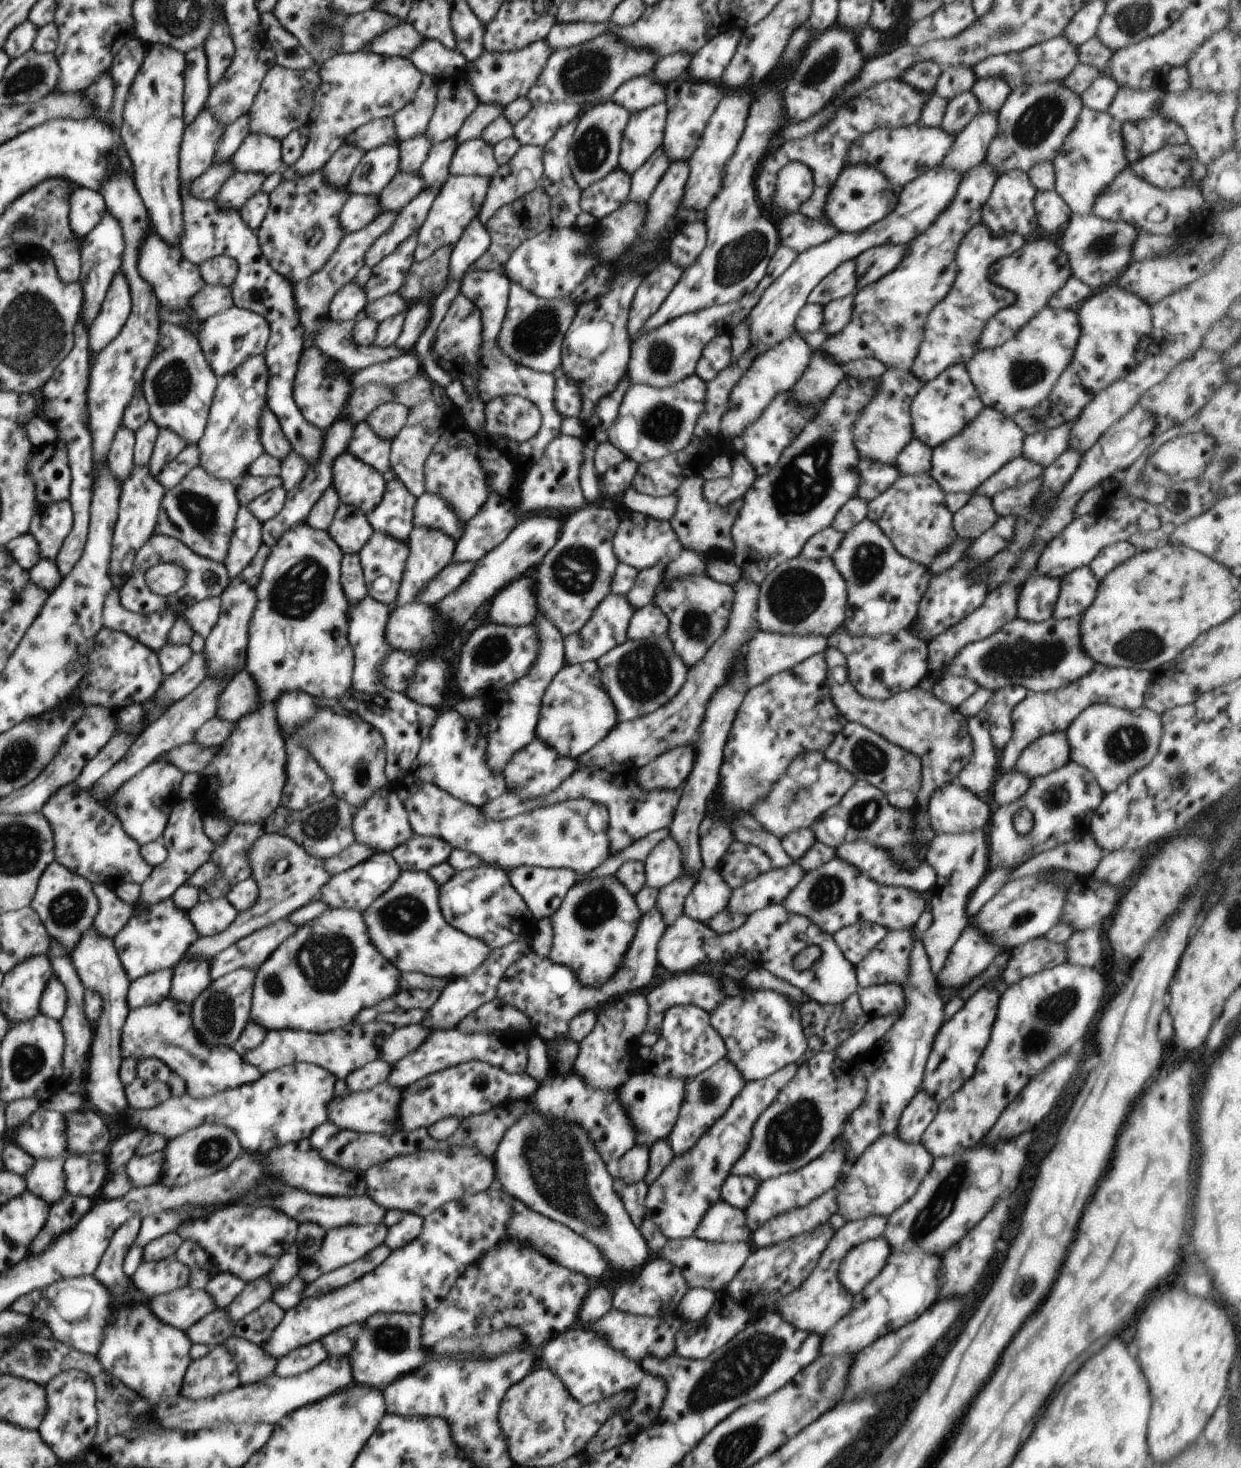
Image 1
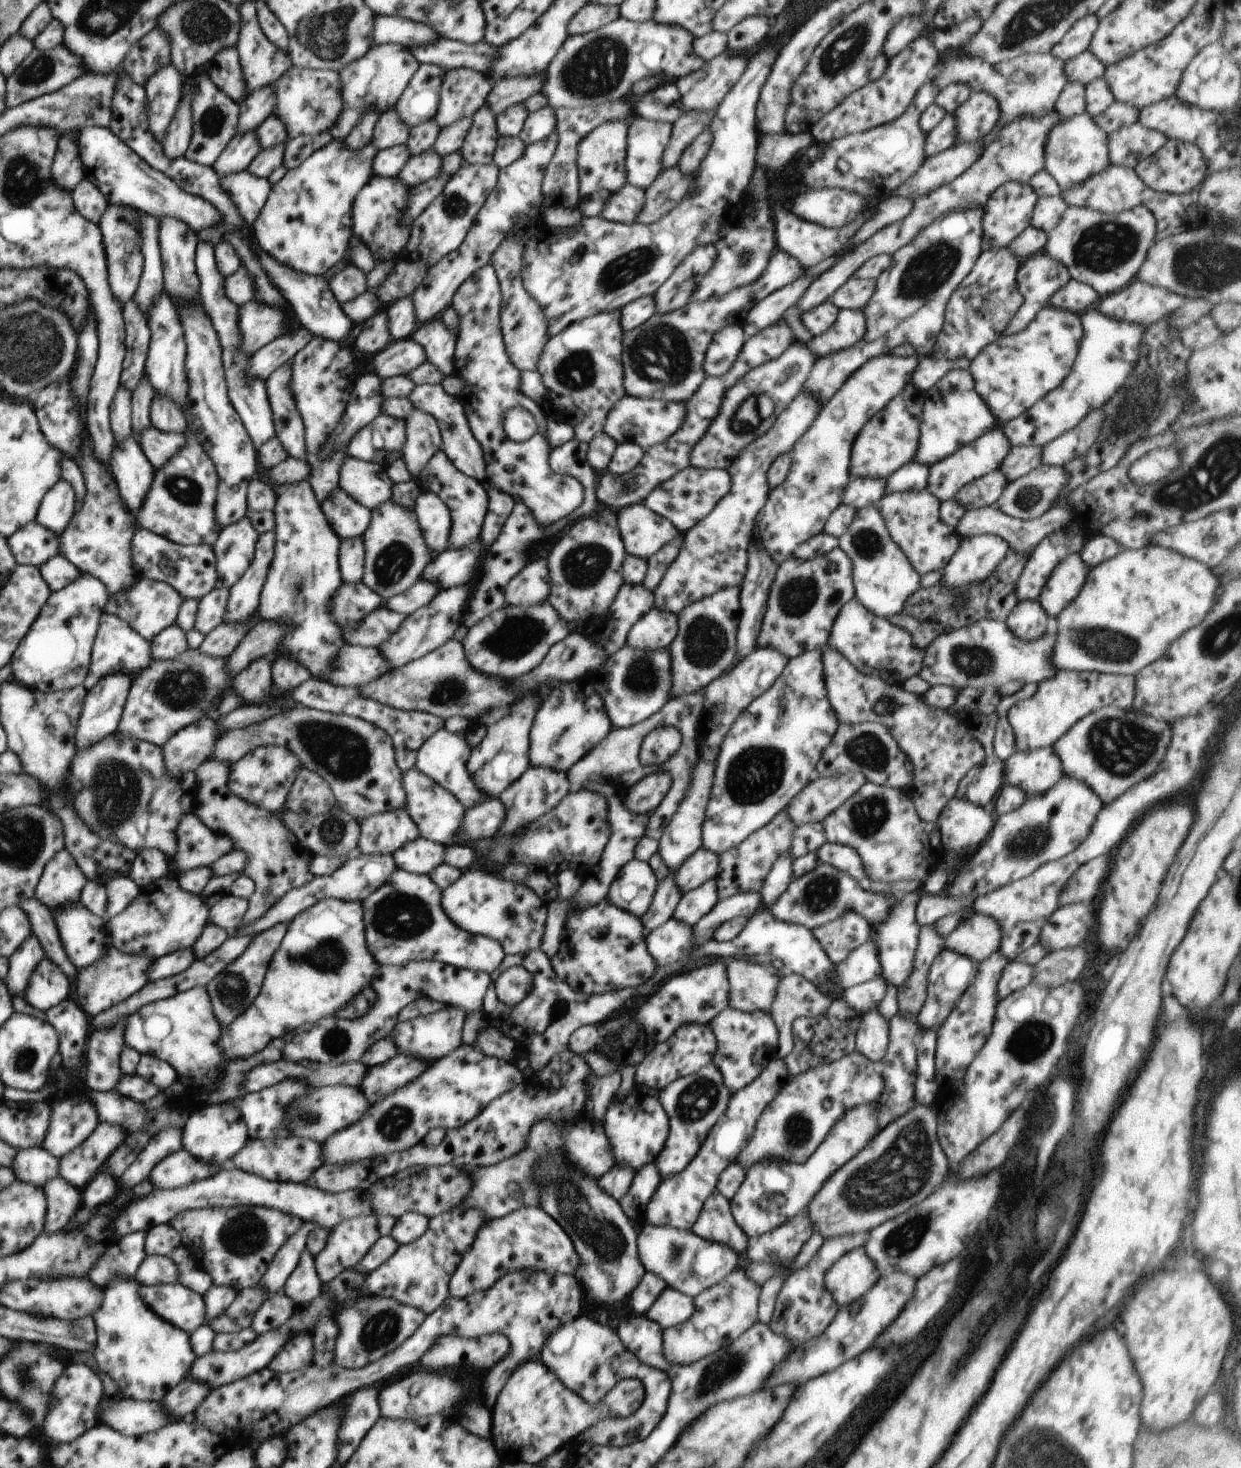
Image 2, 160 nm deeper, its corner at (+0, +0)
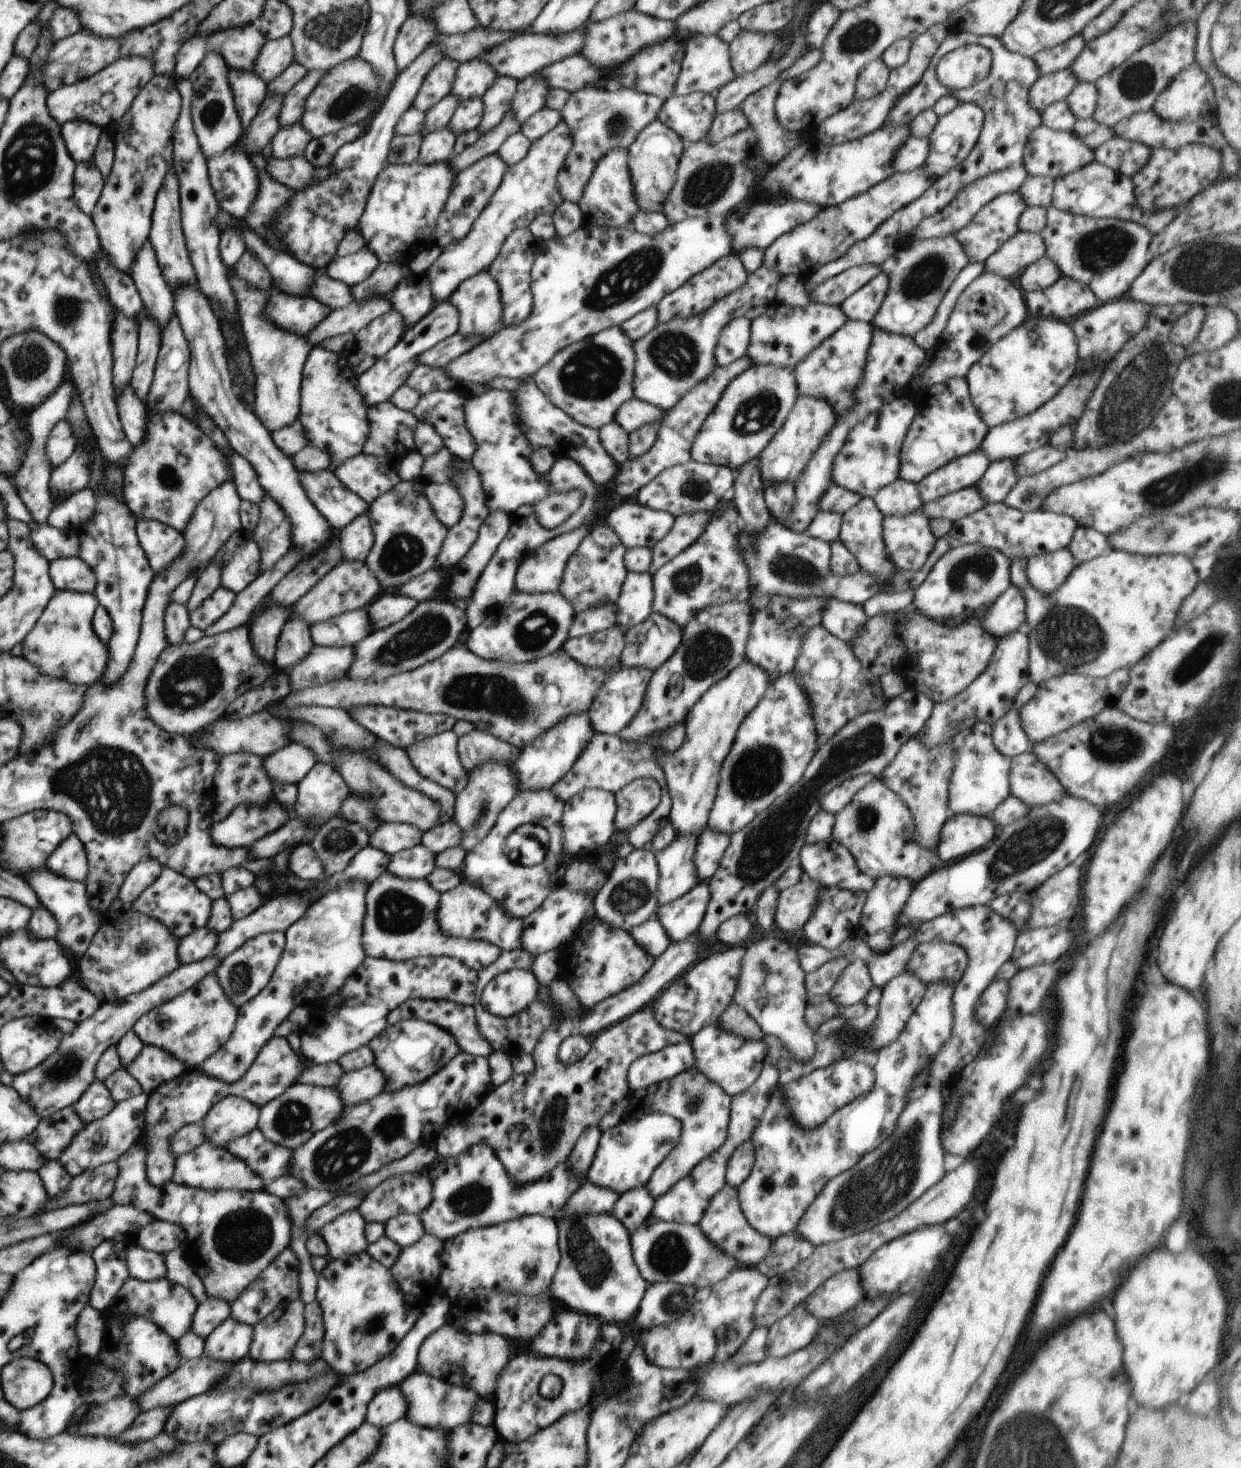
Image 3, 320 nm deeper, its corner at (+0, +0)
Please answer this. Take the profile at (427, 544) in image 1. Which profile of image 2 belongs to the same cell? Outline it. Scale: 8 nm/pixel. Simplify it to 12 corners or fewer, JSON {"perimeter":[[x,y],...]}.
{"perimeter":[[424,490],[413,509],[434,558],[446,550],[450,509]]}

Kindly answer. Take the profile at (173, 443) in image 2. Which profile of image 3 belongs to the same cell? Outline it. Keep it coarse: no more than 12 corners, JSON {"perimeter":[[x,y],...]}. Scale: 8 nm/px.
{"perimeter":[[130,384],[117,398],[122,430],[131,445],[142,442],[145,401]]}

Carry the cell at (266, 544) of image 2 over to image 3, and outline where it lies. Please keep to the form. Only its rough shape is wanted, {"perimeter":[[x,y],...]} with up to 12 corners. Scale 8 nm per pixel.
{"perimeter":[[269,494],[253,535],[263,573],[290,550],[292,526]]}

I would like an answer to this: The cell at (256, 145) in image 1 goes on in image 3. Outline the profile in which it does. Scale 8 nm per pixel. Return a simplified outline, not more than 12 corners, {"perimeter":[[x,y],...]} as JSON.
{"perimeter":[[311,70],[286,94],[279,126],[298,121],[309,94],[326,74]]}

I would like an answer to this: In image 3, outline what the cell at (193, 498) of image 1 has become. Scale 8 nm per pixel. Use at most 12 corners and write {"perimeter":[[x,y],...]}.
{"perimeter":[[146,412],[125,462],[136,518],[183,534],[234,482],[215,442],[176,412]]}

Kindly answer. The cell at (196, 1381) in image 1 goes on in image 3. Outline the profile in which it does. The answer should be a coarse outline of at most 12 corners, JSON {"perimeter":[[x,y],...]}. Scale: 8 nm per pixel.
{"perimeter":[[170,1408],[142,1412],[116,1440],[138,1444],[162,1432]]}

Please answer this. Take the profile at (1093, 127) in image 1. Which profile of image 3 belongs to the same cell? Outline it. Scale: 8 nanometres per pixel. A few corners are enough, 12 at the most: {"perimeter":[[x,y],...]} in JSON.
{"perimeter":[[1034,127],[1022,165],[1056,179],[1095,160],[1070,131]]}

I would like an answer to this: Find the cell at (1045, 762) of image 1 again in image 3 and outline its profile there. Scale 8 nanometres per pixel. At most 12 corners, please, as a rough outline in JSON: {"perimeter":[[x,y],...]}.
{"perimeter":[[1030,750],[1013,757],[1011,796],[1026,806],[1062,800],[1064,787]]}

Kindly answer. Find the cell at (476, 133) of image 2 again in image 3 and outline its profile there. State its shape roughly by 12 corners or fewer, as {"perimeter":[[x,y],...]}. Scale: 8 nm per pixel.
{"perimeter":[[500,75],[483,94],[481,134],[511,110],[518,79]]}

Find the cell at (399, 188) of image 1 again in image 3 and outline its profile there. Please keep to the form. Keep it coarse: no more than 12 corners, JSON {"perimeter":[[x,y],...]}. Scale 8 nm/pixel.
{"perimeter":[[448,125],[424,136],[421,163],[454,155],[457,134]]}

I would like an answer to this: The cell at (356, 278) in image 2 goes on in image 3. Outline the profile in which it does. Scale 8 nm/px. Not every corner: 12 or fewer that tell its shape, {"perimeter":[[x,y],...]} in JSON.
{"perimeter":[[365,244],[355,253],[336,256],[328,274],[351,288],[379,264]]}

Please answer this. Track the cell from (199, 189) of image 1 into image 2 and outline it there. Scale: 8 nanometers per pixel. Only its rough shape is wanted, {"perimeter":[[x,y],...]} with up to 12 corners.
{"perimeter":[[256,129],[238,131],[212,168],[219,178],[242,169],[261,151]]}

